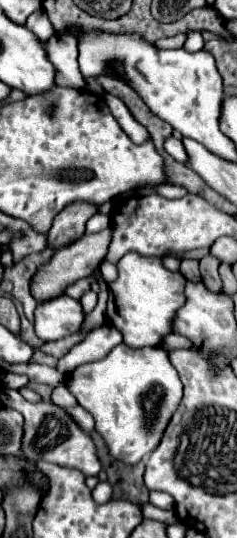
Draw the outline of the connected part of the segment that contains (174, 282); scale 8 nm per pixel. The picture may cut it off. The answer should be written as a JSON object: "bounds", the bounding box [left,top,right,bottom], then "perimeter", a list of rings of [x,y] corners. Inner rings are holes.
{"bounds":[106,255,186,349],"perimeter":[[[124,255],[118,261],[118,277],[108,283],[106,321],[124,335],[124,343],[132,349],[160,347],[164,337],[172,333],[172,321],[176,311],[186,303],[184,297],[186,279],[180,273],[172,273],[162,265],[160,257]]]}

